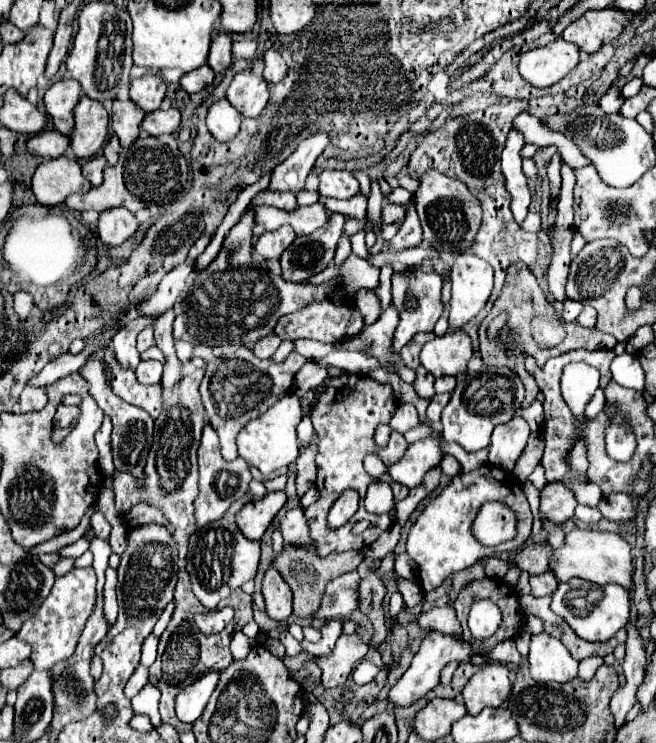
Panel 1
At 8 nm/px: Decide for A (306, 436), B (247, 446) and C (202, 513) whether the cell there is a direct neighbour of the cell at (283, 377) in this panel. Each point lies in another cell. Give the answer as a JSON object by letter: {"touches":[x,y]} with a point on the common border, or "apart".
{"A":"apart","B":{"touches":[253,418]},"C":{"touches":[219,444]}}

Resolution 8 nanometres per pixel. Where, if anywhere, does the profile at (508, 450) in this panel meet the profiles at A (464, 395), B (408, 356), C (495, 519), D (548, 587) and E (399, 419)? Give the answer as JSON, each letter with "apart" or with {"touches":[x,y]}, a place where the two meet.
{"A":{"touches":[496,426]},"B":"apart","C":"apart","D":"apart","E":"apart"}

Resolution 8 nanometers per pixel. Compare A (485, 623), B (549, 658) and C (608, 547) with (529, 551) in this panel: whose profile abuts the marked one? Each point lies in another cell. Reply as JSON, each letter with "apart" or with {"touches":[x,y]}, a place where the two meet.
{"A":"apart","B":"apart","C":{"touches":[549,559]}}

